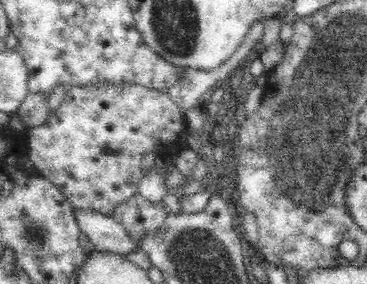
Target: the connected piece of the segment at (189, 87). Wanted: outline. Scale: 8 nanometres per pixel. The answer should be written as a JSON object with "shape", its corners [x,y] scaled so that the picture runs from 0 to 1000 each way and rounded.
{"shape":[[[717,77],[689,85],[684,106],[665,127],[668,141],[657,162],[640,176],[640,190],[616,211],[608,232],[594,232],[575,254],[490,236],[485,271],[471,285],[471,296],[460,296],[452,320],[458,338],[471,349],[471,363],[482,366],[499,398],[520,380],[542,377],[542,366],[553,370],[586,289],[616,275],[624,257],[640,250],[659,211],[676,208],[673,197],[684,190],[684,169],[695,148],[714,141],[717,99]]]}

